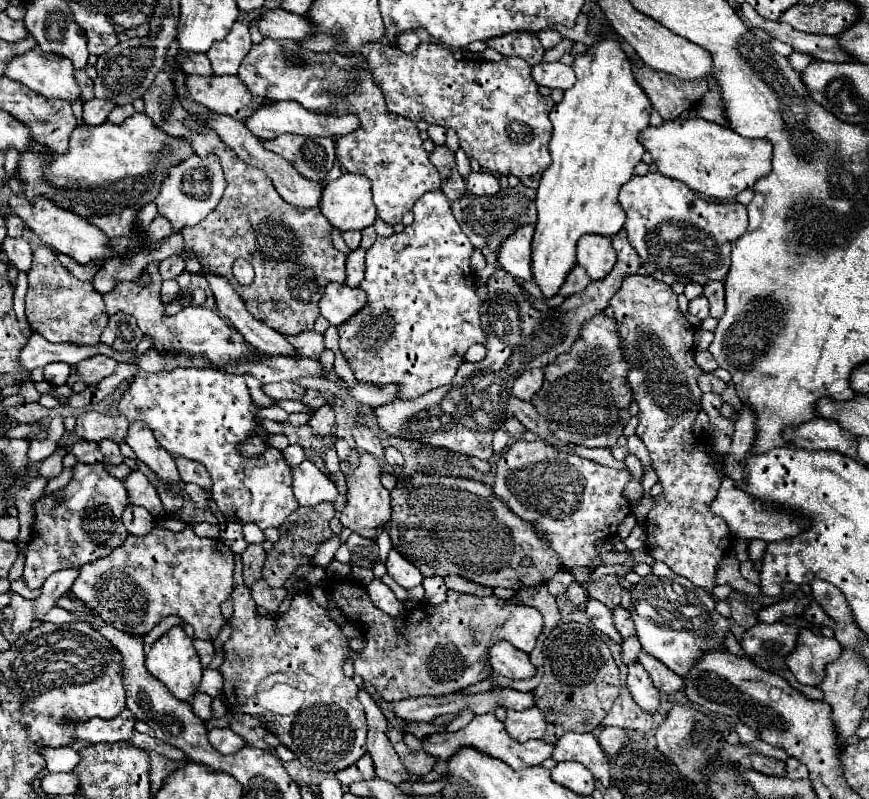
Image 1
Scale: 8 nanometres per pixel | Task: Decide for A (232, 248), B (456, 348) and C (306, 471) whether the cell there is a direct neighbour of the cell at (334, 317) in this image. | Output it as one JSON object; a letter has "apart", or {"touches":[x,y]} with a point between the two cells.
{"A":{"touches":[324,293]},"B":{"touches":[358,311]},"C":"apart"}

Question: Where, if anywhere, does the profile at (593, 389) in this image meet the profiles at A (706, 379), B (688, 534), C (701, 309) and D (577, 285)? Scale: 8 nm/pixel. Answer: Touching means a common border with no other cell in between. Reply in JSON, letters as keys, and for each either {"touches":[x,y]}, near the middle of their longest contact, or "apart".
{"A":"apart","B":{"touches":[624,357]},"C":"apart","D":"apart"}

